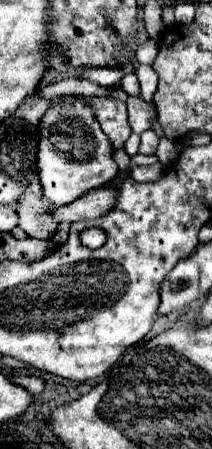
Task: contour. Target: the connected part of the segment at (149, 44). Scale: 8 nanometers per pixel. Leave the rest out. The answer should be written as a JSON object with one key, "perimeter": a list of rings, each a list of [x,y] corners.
{"perimeter":[[[147,39],[143,45],[139,45],[139,49],[135,53],[135,59],[137,59],[137,63],[151,65],[157,57],[157,51],[159,51],[159,45],[153,39]]]}

